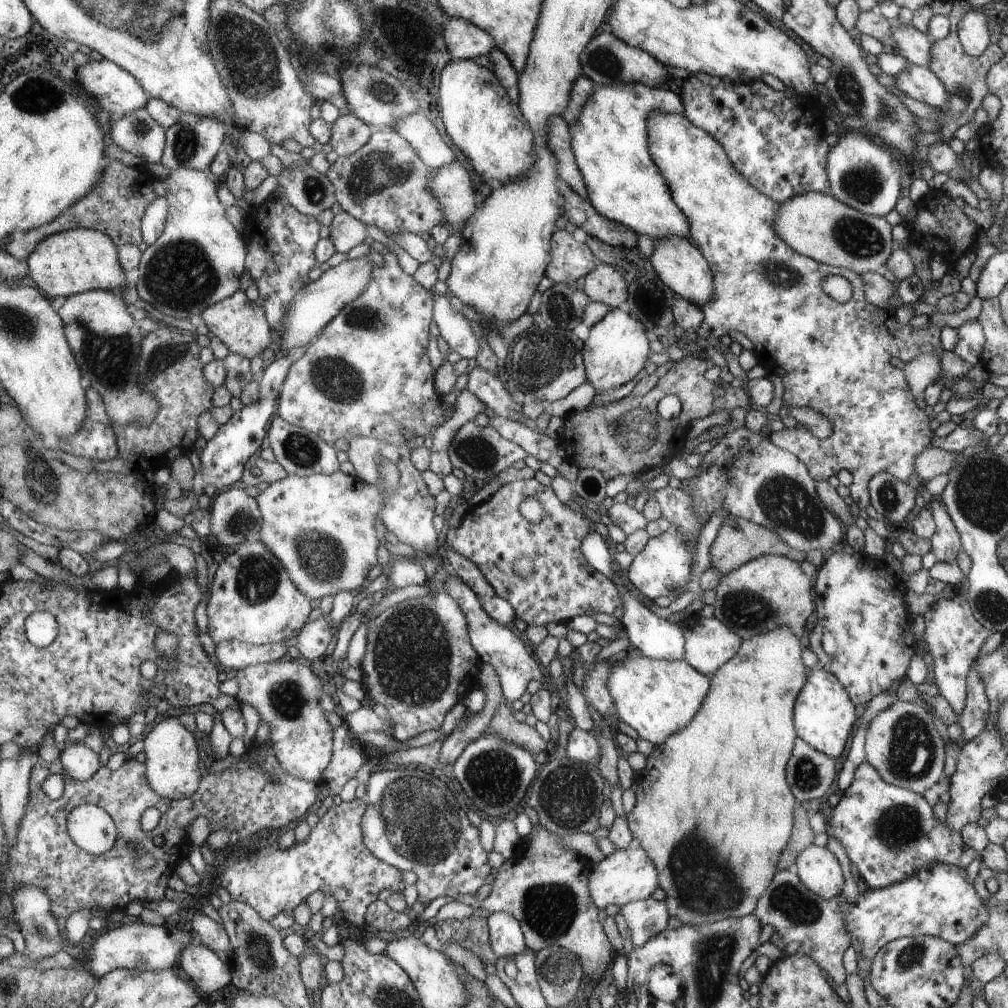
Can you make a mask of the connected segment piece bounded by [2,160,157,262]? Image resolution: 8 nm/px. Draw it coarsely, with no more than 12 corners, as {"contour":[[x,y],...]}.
{"contour":[[109,160],[96,190],[8,240],[24,262],[42,238],[78,227],[139,245],[157,199],[152,174]]}

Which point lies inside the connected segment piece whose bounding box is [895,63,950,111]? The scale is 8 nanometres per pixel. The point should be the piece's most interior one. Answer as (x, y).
(918, 82)

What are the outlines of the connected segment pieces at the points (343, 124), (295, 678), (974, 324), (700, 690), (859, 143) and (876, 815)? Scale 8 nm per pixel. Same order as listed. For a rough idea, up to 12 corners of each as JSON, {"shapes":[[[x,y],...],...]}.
{"shapes":[[[354,115],[331,124],[327,148],[347,157],[370,138],[368,125]],[[289,657],[230,675],[280,768],[321,781],[332,726],[320,676]],[[977,320],[964,322],[954,354],[972,366],[980,364],[985,344]],[[627,657],[606,678],[618,720],[660,747],[696,717],[709,676]],[[844,131],[828,157],[829,195],[888,215],[902,190],[896,156]],[[868,762],[826,834],[876,890],[980,856]]]}

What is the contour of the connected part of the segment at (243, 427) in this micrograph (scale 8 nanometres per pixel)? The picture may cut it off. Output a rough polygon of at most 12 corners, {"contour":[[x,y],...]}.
{"contour":[[294,349],[266,363],[258,402],[234,411],[200,450],[192,494],[230,486],[260,452]]}

